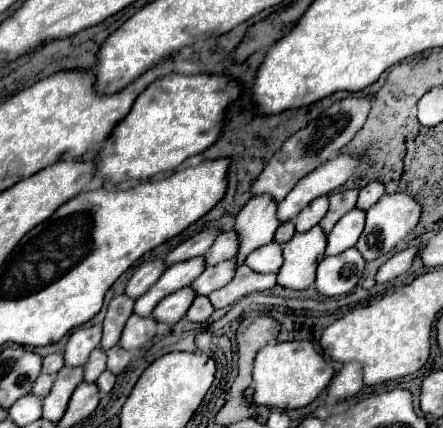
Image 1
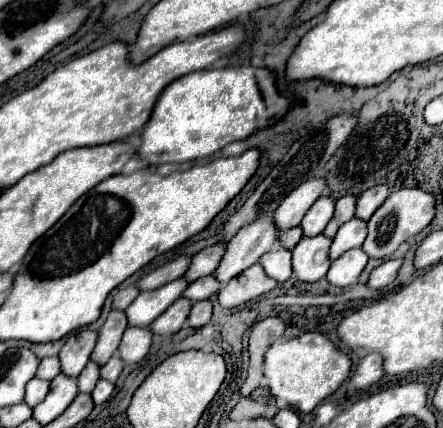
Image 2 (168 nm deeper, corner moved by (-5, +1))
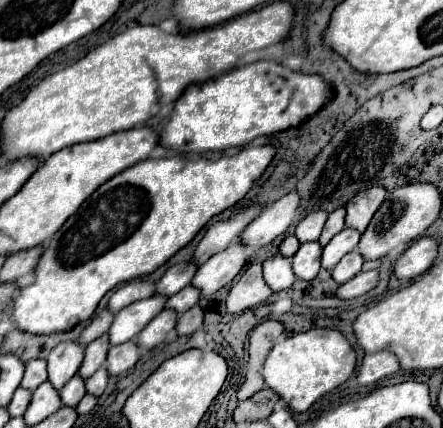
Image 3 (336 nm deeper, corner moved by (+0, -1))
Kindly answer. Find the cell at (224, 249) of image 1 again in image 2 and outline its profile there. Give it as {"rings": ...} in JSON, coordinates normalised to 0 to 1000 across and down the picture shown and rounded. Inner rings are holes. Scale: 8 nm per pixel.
{"rings":[[[494,563],[494,568],[476,572],[476,577],[463,577],[458,586],[449,586],[449,591],[436,600],[436,610],[431,610],[431,619],[427,619],[418,647],[422,647],[427,657],[440,657],[440,652],[449,652],[449,647],[463,647],[463,643],[485,638],[485,629],[494,624],[494,614],[499,614],[499,605],[503,605],[503,596],[508,596],[508,572],[512,572],[512,568]]]}

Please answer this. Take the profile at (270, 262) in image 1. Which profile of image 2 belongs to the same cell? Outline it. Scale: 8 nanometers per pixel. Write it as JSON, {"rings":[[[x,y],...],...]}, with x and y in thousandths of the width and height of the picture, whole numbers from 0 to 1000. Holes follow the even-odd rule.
{"rings":[[[648,582],[607,586],[589,600],[585,614],[598,629],[598,638],[630,661],[639,661],[657,647],[657,586],[648,586]]]}

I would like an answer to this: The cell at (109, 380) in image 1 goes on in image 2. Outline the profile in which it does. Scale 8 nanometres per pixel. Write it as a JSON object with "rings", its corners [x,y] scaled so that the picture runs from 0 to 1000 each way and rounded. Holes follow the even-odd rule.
{"rings":[[[228,886],[223,895],[219,895],[219,904],[210,909],[210,937],[214,942],[237,942],[246,928],[251,928],[251,918],[255,918],[255,909],[260,909],[260,900],[251,895],[251,890],[242,890],[242,886]]]}

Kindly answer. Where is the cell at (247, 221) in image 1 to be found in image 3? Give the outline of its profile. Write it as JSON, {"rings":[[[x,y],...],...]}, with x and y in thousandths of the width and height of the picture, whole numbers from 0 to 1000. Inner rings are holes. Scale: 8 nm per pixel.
{"rings":[[[533,563],[492,596],[479,596],[456,624],[447,624],[429,666],[442,671],[456,694],[470,694],[492,675],[501,675],[506,666],[515,666],[555,619],[555,610],[560,610],[560,582],[551,582]]]}

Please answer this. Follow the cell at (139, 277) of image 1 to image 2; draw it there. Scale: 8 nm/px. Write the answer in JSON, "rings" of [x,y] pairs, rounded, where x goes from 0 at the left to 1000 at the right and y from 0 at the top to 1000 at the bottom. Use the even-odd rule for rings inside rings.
{"rings":[[[291,666],[282,675],[269,675],[255,689],[255,722],[287,722],[305,703],[309,689],[314,689],[314,671],[309,666]]]}

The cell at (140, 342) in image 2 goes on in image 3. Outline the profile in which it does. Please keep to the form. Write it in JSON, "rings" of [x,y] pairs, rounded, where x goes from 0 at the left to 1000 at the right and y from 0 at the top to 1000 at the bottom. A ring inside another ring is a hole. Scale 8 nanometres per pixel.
{"rings":[[[289,797],[289,801],[275,801],[275,806],[262,806],[262,811],[248,811],[244,815],[244,839],[239,839],[239,867],[244,876],[275,876],[284,871],[289,862],[302,857],[302,848],[312,843],[312,806],[302,797]]]}

